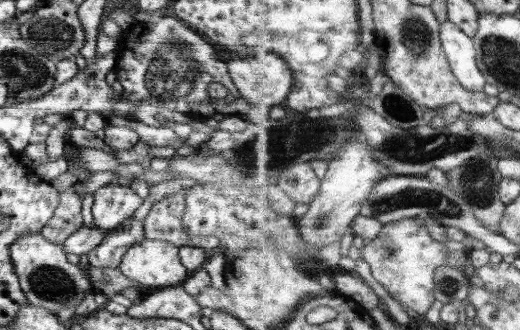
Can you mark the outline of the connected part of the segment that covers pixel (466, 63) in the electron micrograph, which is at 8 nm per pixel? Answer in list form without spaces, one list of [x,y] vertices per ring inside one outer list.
[[[450,17],[443,22],[442,38],[459,81],[467,89],[485,91],[489,83],[478,60],[475,38]]]

